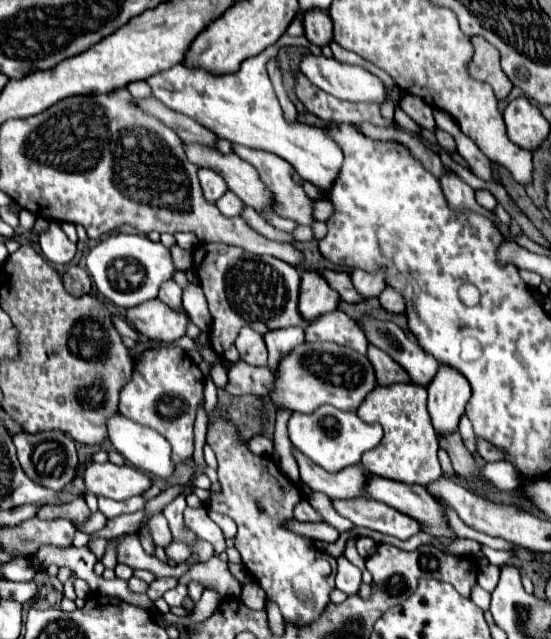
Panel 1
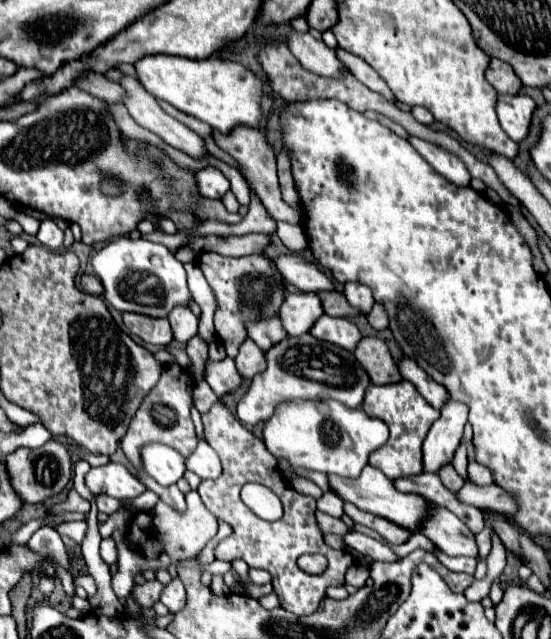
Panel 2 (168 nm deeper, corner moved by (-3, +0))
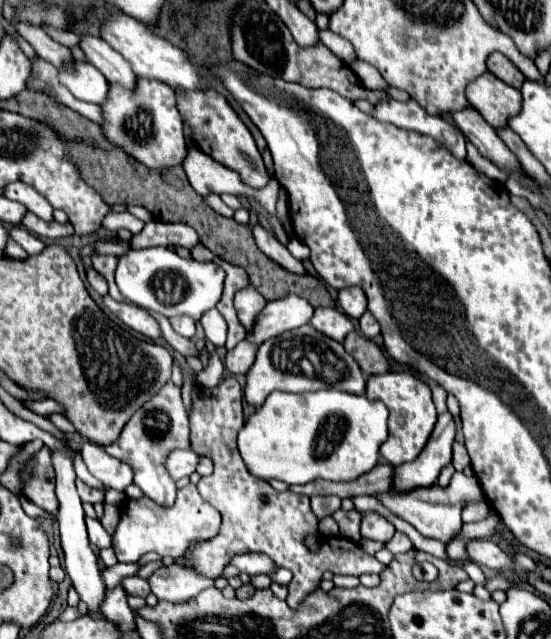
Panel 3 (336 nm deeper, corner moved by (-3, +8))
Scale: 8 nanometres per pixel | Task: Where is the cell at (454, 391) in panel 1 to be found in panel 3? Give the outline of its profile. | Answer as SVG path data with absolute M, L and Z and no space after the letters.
M451 413L439 415L435 431L427 441L425 449L411 463L393 467L391 493L407 493L419 487L431 487L445 465L451 463L451 445L455 441L455 423Z

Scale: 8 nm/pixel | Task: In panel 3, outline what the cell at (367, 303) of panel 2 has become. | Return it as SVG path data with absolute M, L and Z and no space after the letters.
M359 287L341 289L337 303L343 309L343 313L349 315L351 319L359 319L367 311L367 297L363 295L363 289Z

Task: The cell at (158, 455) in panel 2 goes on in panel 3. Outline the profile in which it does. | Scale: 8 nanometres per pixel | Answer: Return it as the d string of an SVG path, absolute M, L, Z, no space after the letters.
M179 449L179 451L173 451L171 457L167 457L167 471L177 481L181 477L189 477L191 473L195 473L197 463L199 463L199 455L195 455L189 449L185 451Z

